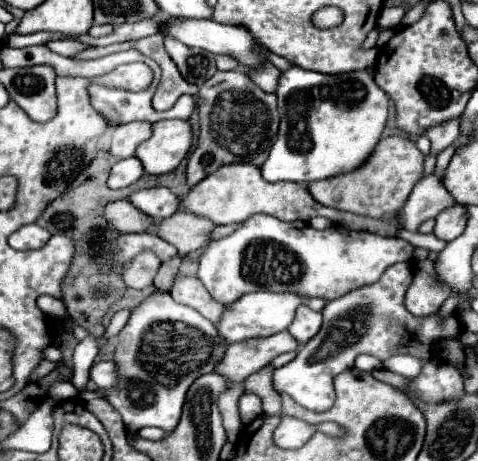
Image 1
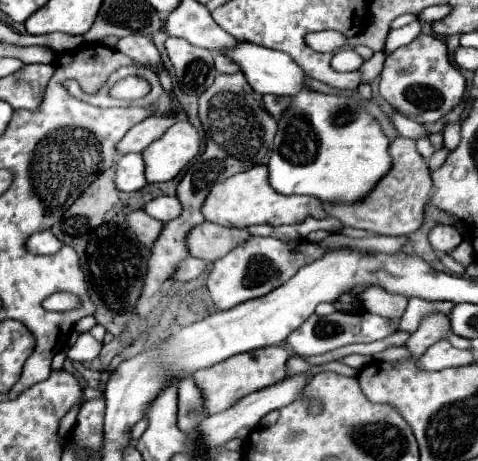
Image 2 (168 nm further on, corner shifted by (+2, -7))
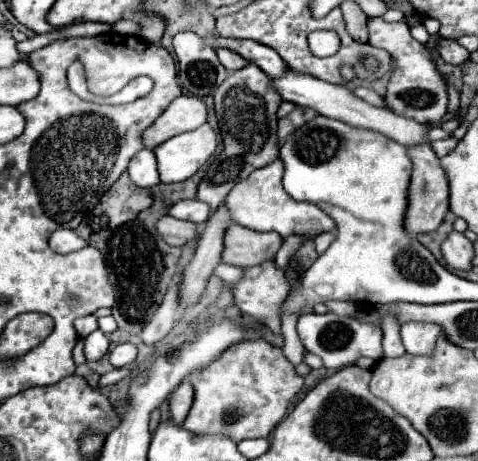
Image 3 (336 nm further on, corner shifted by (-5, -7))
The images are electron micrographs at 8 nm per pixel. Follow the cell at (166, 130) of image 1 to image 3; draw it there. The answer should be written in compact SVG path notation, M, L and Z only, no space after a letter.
M203 123L195 131L171 137L153 151L159 161L159 175L163 183L185 181L213 157L217 151L217 135L209 123Z

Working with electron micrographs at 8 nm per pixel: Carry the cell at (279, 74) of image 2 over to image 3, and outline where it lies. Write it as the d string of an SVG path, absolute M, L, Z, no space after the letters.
M287 69L287 75L283 79L275 79L275 89L279 91L279 95L289 101L289 103L295 103L295 105L303 105L303 107L311 107L315 111L319 111L321 115L325 117L331 117L331 119L341 119L353 127L363 127L363 129L371 129L371 131L379 131L383 133L385 137L389 139L395 139L397 143L405 145L405 147L411 147L411 145L423 145L423 143L431 143L429 137L427 137L427 125L421 125L413 119L407 119L407 117L401 117L389 109L383 109L383 107L375 107L375 105L369 105L365 101L361 101L359 97L355 97L347 87L343 85L331 85L327 81L321 81L321 79L315 79L311 75L303 75L303 73L295 73L291 69Z

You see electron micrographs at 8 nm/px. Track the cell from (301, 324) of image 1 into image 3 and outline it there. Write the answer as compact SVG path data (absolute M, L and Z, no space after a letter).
M303 313L297 321L297 333L303 347L315 353L317 357L321 357L325 369L343 369L347 365L357 363L357 359L361 357L371 357L375 361L383 357L383 351L381 351L383 331L375 325L359 323L351 317L339 317L335 313L325 313L325 315Z

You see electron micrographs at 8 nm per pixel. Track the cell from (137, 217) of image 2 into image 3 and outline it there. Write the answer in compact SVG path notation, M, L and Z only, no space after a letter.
M169 215L159 219L157 231L167 243L171 243L175 247L183 247L183 245L195 241L195 237L199 235L197 223L181 221L181 219L175 219L175 217L169 217Z

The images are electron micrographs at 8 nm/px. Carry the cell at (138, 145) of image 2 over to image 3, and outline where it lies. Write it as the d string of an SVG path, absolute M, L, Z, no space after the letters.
M181 95L165 109L165 113L153 123L153 127L149 127L143 133L143 143L145 147L155 149L173 135L193 131L205 121L207 121L207 105L193 95Z

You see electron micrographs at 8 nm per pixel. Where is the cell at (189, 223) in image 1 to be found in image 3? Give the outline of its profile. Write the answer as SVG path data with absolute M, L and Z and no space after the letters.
M231 225L225 235L223 261L237 267L255 267L275 259L283 239L277 233L257 233L253 229Z

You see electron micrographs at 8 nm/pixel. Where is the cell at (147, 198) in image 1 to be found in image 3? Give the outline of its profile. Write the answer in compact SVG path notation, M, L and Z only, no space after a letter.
M179 201L169 209L169 215L177 219L187 219L193 223L205 223L211 215L211 207L203 201Z

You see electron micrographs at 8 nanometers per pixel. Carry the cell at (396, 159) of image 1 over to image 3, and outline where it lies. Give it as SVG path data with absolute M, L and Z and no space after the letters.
M415 145L409 147L409 157L413 161L413 175L409 187L409 211L407 211L407 231L413 235L435 231L445 215L449 213L449 181L439 163L439 157L431 149L431 145Z

